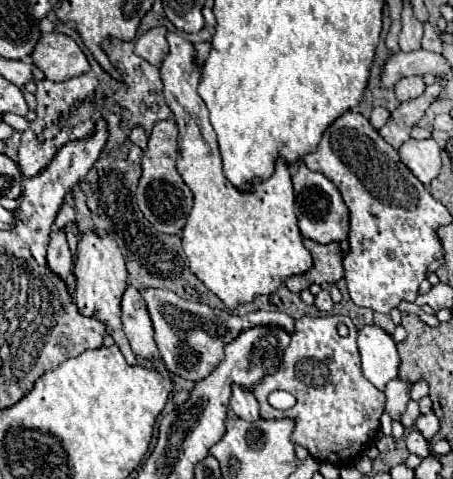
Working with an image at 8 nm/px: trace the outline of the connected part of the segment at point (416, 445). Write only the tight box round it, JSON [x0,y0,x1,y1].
[404,431,430,457]

